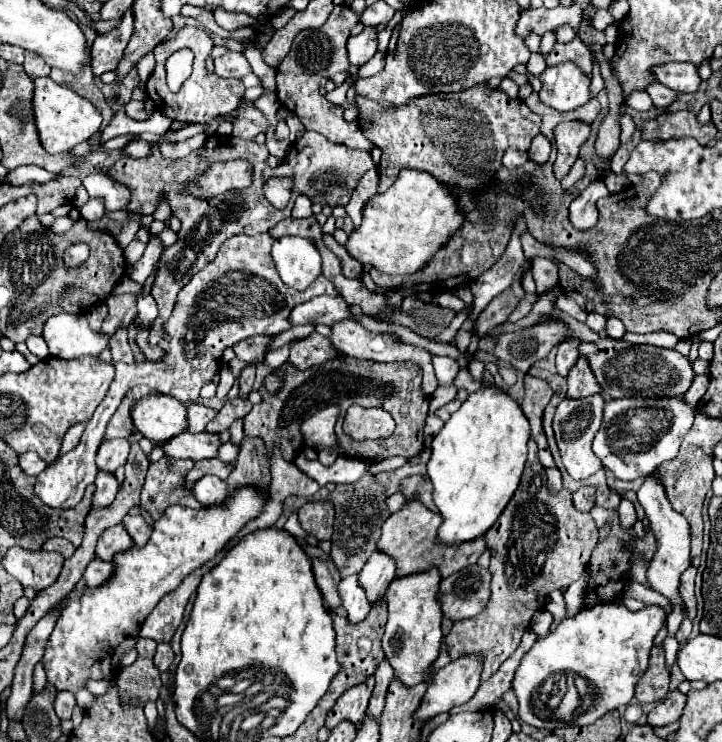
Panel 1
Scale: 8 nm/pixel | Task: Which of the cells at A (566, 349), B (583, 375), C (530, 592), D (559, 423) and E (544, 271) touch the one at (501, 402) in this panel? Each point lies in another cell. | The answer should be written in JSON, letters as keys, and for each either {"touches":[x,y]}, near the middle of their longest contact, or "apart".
{"A":"apart","B":"apart","C":{"touches":[514,492]},"D":"apart","E":"apart"}

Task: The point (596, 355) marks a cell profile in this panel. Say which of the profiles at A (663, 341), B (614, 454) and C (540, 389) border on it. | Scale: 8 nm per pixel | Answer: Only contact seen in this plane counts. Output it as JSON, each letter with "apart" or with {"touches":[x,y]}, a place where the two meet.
{"A":{"touches":[647,344]},"B":{"touches":[643,396]},"C":"apart"}

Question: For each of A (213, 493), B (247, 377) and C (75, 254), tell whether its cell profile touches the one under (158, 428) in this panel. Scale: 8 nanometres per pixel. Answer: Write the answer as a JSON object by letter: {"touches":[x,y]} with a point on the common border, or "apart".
{"A":"apart","B":"apart","C":"apart"}

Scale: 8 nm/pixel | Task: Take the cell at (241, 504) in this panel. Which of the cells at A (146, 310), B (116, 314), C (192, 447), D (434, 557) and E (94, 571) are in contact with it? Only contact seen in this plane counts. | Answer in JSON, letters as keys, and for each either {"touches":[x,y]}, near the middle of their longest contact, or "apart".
{"A":"apart","B":"apart","C":"apart","D":"apart","E":{"touches":[107,579]}}

